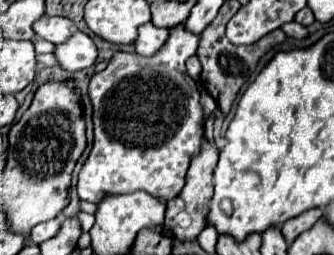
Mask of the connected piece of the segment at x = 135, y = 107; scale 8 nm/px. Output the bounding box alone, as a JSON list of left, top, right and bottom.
[77,24,205,204]

